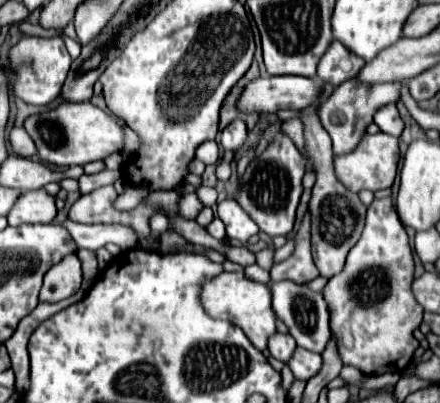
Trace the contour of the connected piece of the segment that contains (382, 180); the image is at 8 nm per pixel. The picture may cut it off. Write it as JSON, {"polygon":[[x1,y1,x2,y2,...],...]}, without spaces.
{"polygon":[[389,133,365,135,355,151,351,151,349,155,335,157,337,177,345,183,347,189,351,189,355,193,361,189,369,189,373,193,379,189,389,189,395,181,397,165,399,165,399,139]]}

